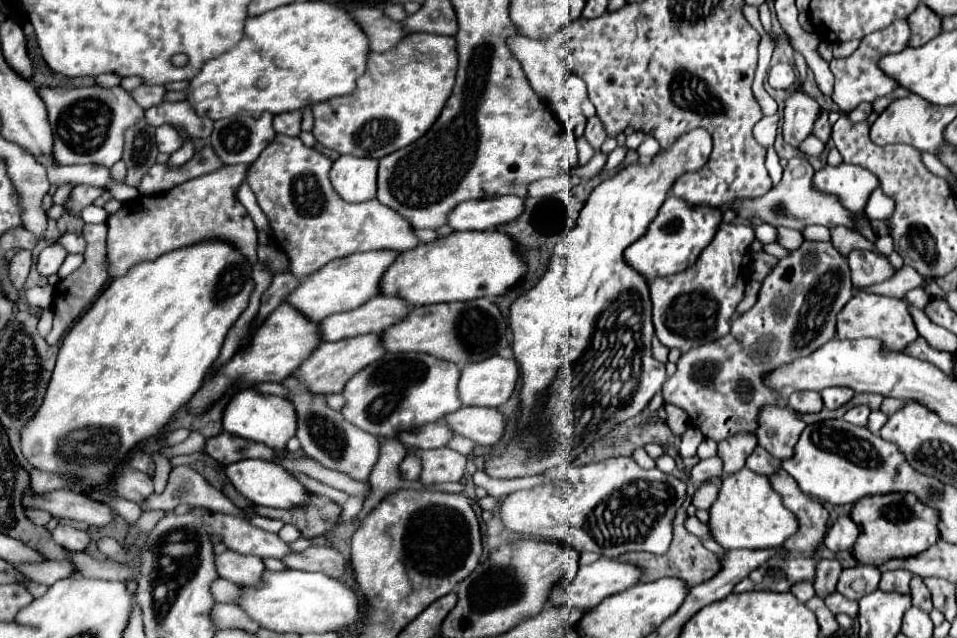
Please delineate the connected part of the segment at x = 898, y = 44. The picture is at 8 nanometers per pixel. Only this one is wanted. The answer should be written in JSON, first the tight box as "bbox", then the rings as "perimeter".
{"bbox":[830,20,910,114],"perimeter":[[[896,20],[892,22],[886,30],[878,30],[874,34],[868,34],[866,38],[862,38],[860,46],[856,52],[852,52],[846,58],[832,58],[830,62],[830,70],[834,74],[834,92],[832,92],[832,100],[840,106],[840,110],[844,114],[848,114],[850,110],[854,110],[858,104],[862,102],[874,102],[880,96],[886,96],[890,92],[894,92],[898,88],[898,82],[890,76],[886,76],[880,68],[878,68],[878,60],[890,52],[900,52],[908,46],[910,40],[910,26],[908,20]]]}

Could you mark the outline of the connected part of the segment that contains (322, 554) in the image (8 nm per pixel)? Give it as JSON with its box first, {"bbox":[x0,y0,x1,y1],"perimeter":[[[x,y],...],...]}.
{"bbox":[282,546,346,578],"perimeter":[[[310,546],[304,552],[284,556],[282,562],[286,568],[322,572],[330,578],[342,578],[346,570],[342,554],[336,548],[328,548],[328,546]]]}

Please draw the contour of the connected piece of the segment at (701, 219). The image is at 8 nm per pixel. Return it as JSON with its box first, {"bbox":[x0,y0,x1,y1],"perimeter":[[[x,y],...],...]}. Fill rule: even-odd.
{"bbox":[626,196,722,280],"perimeter":[[[668,196],[660,206],[654,222],[648,226],[646,234],[638,242],[634,242],[634,246],[626,248],[626,262],[630,262],[630,266],[634,266],[634,270],[644,274],[648,280],[682,272],[690,268],[700,256],[700,252],[712,242],[720,222],[722,222],[720,208],[706,206],[706,204],[690,206],[680,198]]]}

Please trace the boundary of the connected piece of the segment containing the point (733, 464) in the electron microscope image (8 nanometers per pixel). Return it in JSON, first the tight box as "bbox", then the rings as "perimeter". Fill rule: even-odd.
{"bbox":[718,434,756,474],"perimeter":[[[738,434],[738,438],[728,438],[726,442],[718,442],[718,456],[724,462],[724,472],[734,474],[740,470],[746,462],[746,458],[756,448],[756,438],[750,438],[750,434]]]}

